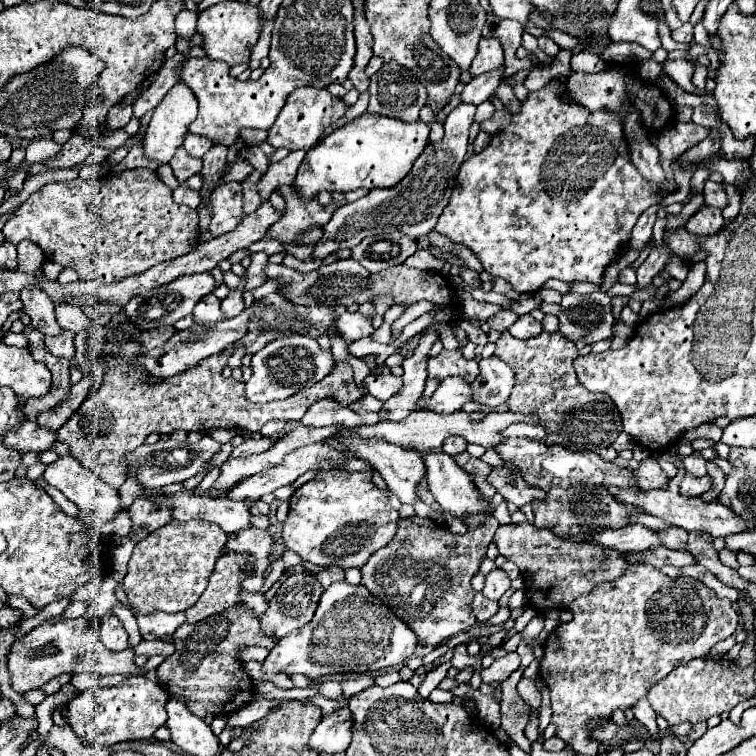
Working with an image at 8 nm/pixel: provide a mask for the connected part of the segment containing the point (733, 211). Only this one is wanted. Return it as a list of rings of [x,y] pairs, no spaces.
[[[726,185],[725,192],[729,196],[729,203],[722,211],[724,228],[727,224],[731,224],[731,222],[738,216],[741,202],[741,195],[735,186]]]

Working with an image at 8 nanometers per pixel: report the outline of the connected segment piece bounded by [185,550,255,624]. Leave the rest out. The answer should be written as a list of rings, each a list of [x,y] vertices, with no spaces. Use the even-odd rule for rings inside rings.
[[[225,550],[215,564],[215,570],[209,578],[209,586],[205,588],[197,604],[185,612],[187,622],[195,624],[213,614],[221,614],[233,606],[241,606],[243,604],[241,582],[249,578],[253,572],[255,562],[249,552]],[[245,564],[251,564],[251,570],[243,570]]]

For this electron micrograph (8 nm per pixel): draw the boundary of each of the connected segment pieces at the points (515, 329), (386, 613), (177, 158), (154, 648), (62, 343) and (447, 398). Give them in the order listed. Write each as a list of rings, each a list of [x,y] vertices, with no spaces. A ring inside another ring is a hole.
[[[531,314],[521,316],[521,318],[509,328],[509,334],[513,334],[515,338],[531,338],[531,336],[537,336],[537,334],[541,334],[541,332],[543,332],[541,322],[537,322]]]
[[[333,582],[321,596],[321,602],[315,610],[315,616],[309,624],[305,624],[299,632],[293,632],[285,638],[281,638],[269,656],[263,662],[263,672],[267,674],[303,674],[311,680],[329,676],[329,674],[363,674],[363,672],[373,672],[389,666],[397,666],[407,662],[413,656],[413,650],[417,646],[417,636],[401,622],[381,600],[373,598],[365,590],[365,586],[351,586],[347,582]]]
[[[179,148],[175,152],[175,156],[173,156],[173,160],[169,162],[169,166],[173,168],[175,178],[183,184],[189,176],[193,176],[193,174],[197,174],[201,170],[201,158],[193,158],[183,148]]]
[[[141,640],[135,648],[133,648],[133,652],[137,654],[137,656],[155,656],[155,654],[173,654],[175,652],[175,646],[173,644],[167,644],[167,642],[161,642],[161,640]]]
[[[61,330],[59,336],[45,336],[45,346],[49,348],[51,354],[55,356],[63,356],[67,360],[73,358],[75,348],[73,348],[73,330]]]
[[[451,376],[445,378],[445,382],[439,384],[439,388],[435,390],[435,394],[425,402],[423,398],[417,402],[419,410],[433,410],[439,414],[453,414],[457,410],[463,408],[465,402],[473,400],[473,390],[471,384],[463,378]]]

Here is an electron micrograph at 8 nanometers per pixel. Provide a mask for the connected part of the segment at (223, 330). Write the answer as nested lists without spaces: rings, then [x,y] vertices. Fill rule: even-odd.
[[[255,300],[249,308],[245,308],[239,316],[235,318],[227,318],[219,324],[213,324],[213,326],[199,326],[195,324],[193,328],[187,328],[187,330],[181,330],[177,334],[173,334],[161,348],[153,348],[147,352],[147,356],[139,358],[139,362],[143,362],[145,368],[149,368],[149,372],[153,376],[175,376],[179,374],[181,370],[193,366],[195,362],[207,358],[209,354],[217,354],[221,350],[225,350],[227,346],[231,346],[233,342],[237,342],[241,336],[245,336],[245,330],[247,330],[247,322],[253,314],[253,308],[257,306],[259,302]]]

